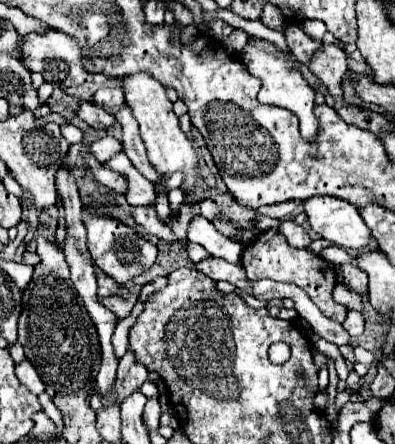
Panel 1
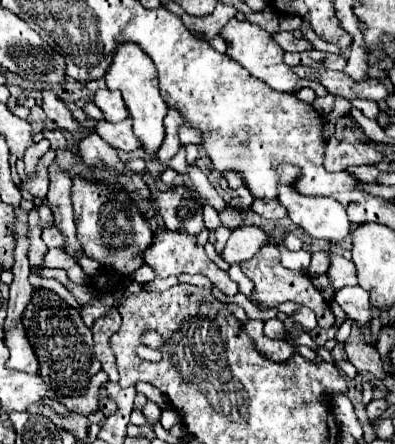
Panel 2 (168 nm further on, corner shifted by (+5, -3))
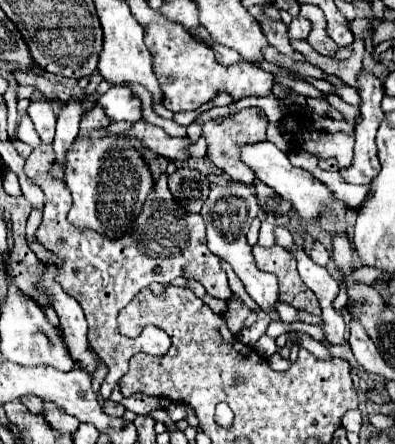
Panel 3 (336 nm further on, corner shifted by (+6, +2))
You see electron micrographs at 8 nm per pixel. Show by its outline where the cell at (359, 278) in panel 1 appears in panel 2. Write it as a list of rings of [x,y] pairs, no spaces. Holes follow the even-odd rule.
[[[346,286],[346,288],[336,292],[334,300],[346,312],[346,316],[358,324],[364,344],[374,346],[376,340],[372,338],[372,332],[368,330],[370,328],[370,320],[372,320],[368,292],[364,288],[360,288],[360,286]]]

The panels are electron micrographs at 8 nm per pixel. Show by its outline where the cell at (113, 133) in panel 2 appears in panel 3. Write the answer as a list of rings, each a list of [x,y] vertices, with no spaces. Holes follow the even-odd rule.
[[[137,121],[133,123],[133,127],[129,131],[125,131],[127,137],[135,139],[137,143],[141,143],[143,147],[155,151],[157,155],[161,157],[167,157],[167,159],[187,159],[189,153],[187,153],[187,147],[191,145],[191,141],[185,137],[185,139],[179,139],[179,137],[171,137],[167,135],[161,127],[155,127],[147,121]]]

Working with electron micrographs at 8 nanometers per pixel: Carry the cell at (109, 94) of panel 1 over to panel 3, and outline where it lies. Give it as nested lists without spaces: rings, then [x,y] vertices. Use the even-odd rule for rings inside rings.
[[[115,85],[107,93],[103,93],[97,99],[97,105],[105,111],[105,115],[111,121],[139,121],[141,119],[141,101],[139,97],[129,89]]]

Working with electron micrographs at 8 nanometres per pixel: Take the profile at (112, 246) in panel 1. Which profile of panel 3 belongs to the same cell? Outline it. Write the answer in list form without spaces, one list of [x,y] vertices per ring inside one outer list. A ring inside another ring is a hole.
[[[95,105],[83,115],[79,135],[67,151],[65,183],[73,195],[73,207],[67,219],[77,229],[91,229],[109,239],[117,239],[133,227],[133,219],[137,219],[153,189],[153,179],[133,143],[123,135],[109,135],[105,131],[107,125],[107,115]]]

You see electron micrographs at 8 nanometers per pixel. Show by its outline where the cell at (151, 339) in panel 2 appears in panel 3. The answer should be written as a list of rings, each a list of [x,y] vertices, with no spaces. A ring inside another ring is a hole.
[[[39,145],[25,161],[25,175],[33,179],[45,193],[45,211],[43,221],[35,233],[37,241],[57,253],[63,259],[57,281],[73,295],[87,317],[89,323],[89,343],[93,351],[107,363],[109,373],[101,385],[101,397],[107,399],[115,383],[127,373],[131,355],[143,351],[149,355],[165,355],[171,347],[170,337],[155,326],[144,328],[144,334],[136,339],[119,335],[117,315],[127,305],[127,299],[133,299],[143,287],[153,281],[171,283],[177,277],[197,279],[211,297],[227,301],[233,293],[227,283],[227,275],[219,265],[219,257],[213,255],[205,239],[205,221],[201,215],[183,211],[181,205],[171,197],[167,189],[167,175],[161,175],[155,183],[141,215],[135,221],[131,233],[121,239],[107,239],[97,231],[83,231],[73,227],[67,221],[67,211],[71,207],[71,193],[63,181],[55,181],[47,175],[55,161],[51,145]]]

